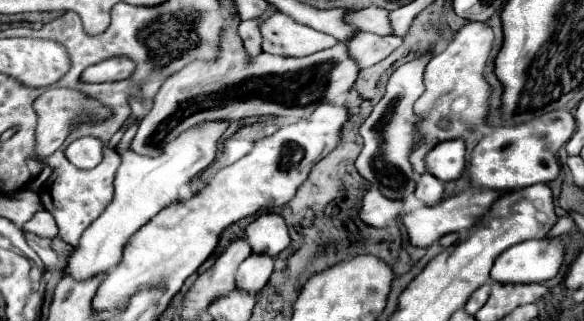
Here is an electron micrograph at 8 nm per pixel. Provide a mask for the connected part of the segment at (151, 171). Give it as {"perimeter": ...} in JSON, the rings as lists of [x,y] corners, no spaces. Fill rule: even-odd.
{"perimeter":[[[209,123],[197,125],[197,129],[187,129],[171,141],[159,157],[137,157],[137,153],[115,147],[121,157],[121,165],[115,173],[115,197],[111,205],[85,229],[79,245],[67,259],[63,275],[75,281],[87,281],[115,267],[117,261],[121,261],[125,241],[129,241],[129,237],[141,229],[145,221],[151,221],[165,205],[175,201],[175,189],[179,189],[179,185],[189,183],[215,161],[217,139],[227,127],[229,123]]]}

